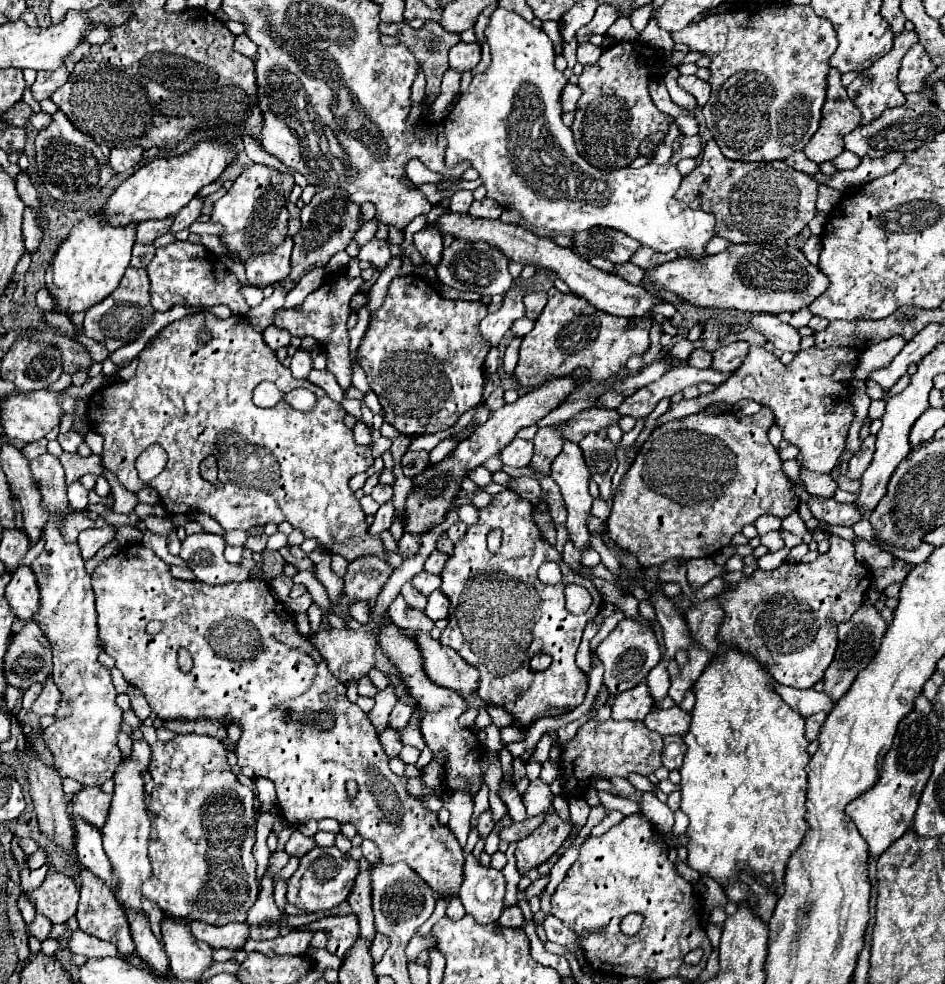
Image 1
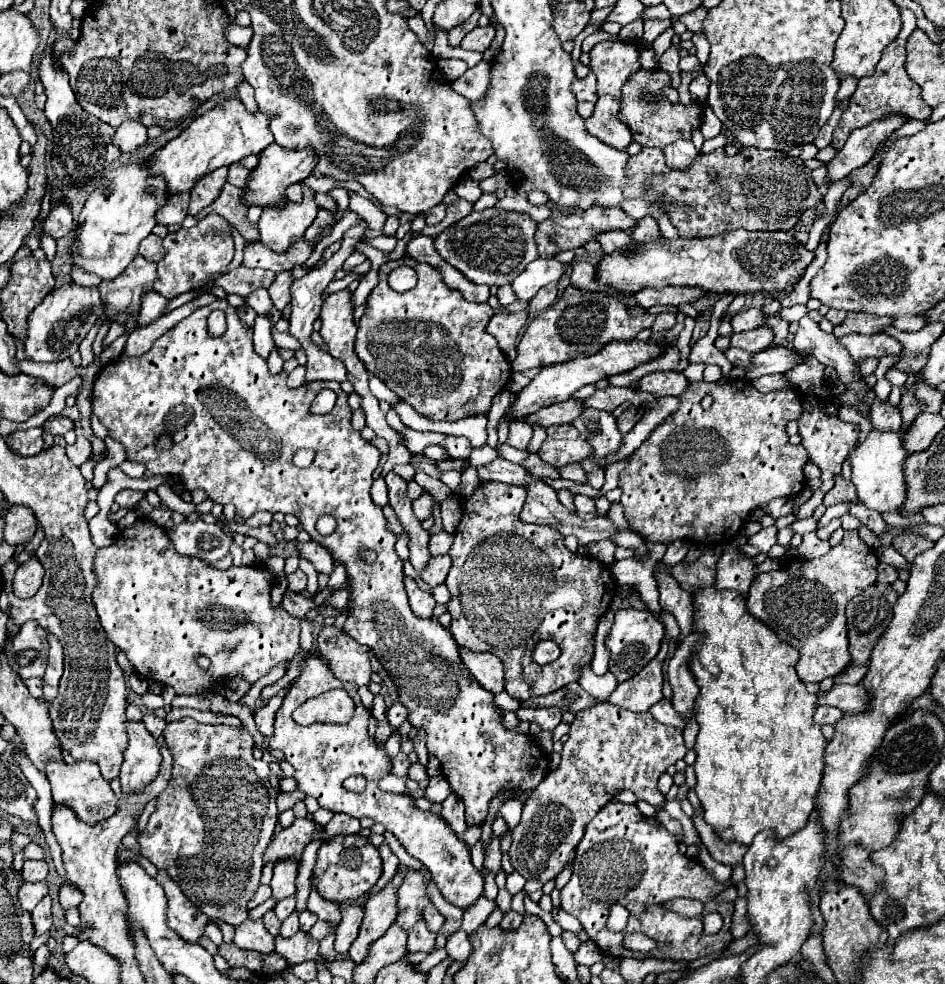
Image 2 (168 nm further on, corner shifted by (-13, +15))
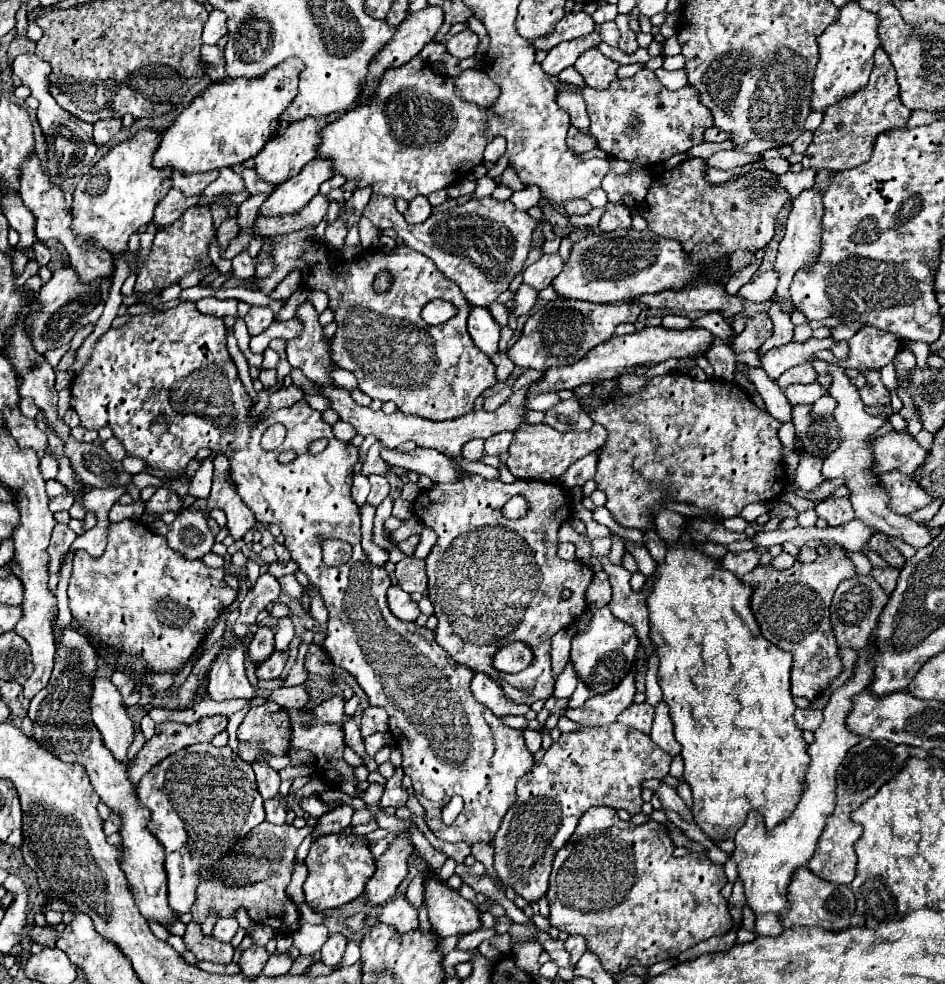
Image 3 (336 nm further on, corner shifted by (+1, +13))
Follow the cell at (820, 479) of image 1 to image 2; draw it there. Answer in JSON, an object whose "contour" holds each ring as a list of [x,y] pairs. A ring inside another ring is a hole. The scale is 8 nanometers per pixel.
{"contour":[[[835,475],[835,485],[833,489],[823,497],[823,505],[835,505],[841,501],[857,501],[857,493],[855,493],[855,485],[847,479],[843,479],[843,475]]]}

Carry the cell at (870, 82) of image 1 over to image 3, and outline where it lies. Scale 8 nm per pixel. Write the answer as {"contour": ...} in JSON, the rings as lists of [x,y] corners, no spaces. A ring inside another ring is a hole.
{"contour":[[[881,47],[875,51],[875,67],[871,71],[871,79],[867,87],[853,97],[845,97],[833,107],[829,107],[823,115],[823,123],[817,131],[813,131],[813,141],[803,153],[801,165],[805,169],[829,169],[829,171],[847,171],[857,165],[869,161],[873,153],[873,145],[877,135],[905,127],[911,117],[911,111],[899,99],[899,87],[895,79],[893,65]]]}

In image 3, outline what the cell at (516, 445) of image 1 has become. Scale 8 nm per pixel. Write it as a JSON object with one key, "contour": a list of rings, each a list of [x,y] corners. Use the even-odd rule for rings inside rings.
{"contour":[[[509,431],[491,435],[489,439],[485,439],[485,453],[487,455],[501,455],[503,451],[507,451],[511,439],[513,439],[513,433],[509,433]]]}

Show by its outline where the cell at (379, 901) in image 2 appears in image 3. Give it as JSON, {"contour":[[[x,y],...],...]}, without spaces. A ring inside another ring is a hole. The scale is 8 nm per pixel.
{"contour":[[[401,833],[389,843],[387,851],[381,855],[381,859],[377,859],[375,875],[365,887],[365,895],[371,905],[383,905],[395,895],[399,883],[407,877],[407,861],[413,851],[415,845],[411,843],[409,833]]]}

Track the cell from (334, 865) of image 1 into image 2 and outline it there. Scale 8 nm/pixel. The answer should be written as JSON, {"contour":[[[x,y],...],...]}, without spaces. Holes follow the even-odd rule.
{"contour":[[[339,835],[323,841],[323,845],[319,847],[319,857],[313,869],[311,883],[317,887],[323,899],[343,903],[369,893],[379,875],[381,875],[381,857],[379,851],[371,845],[371,841],[361,835]]]}

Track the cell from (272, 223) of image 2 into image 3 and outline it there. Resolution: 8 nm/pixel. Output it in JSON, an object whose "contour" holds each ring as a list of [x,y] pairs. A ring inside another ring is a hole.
{"contour":[[[315,157],[301,169],[299,175],[275,187],[271,197],[263,203],[261,215],[271,217],[271,215],[285,215],[299,211],[319,193],[319,185],[331,179],[333,175],[335,175],[333,163],[329,159]]]}

